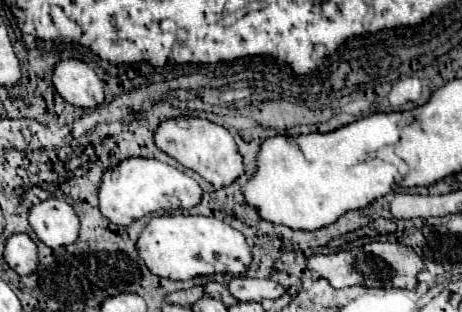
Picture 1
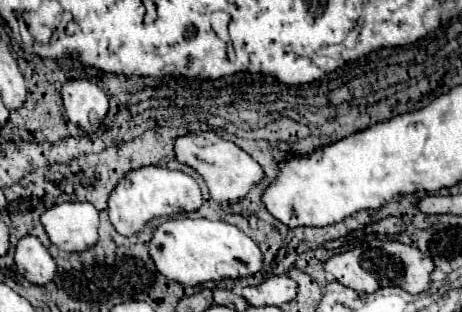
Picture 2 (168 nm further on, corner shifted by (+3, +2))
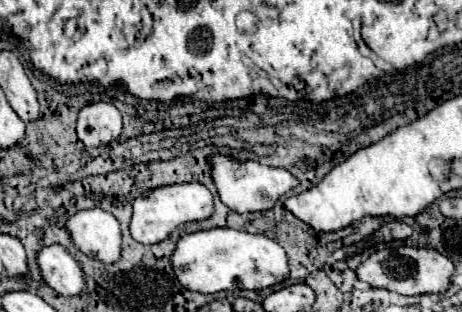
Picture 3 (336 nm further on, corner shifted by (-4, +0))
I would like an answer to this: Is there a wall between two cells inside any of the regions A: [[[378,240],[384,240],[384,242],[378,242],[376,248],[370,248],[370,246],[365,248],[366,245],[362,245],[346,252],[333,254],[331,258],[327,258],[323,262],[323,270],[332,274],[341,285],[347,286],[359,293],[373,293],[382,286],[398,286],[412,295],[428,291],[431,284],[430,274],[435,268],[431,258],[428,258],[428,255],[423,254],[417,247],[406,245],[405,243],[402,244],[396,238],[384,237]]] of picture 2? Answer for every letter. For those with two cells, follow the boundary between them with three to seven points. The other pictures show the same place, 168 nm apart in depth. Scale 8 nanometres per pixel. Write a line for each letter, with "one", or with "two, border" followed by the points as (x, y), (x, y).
A: one

